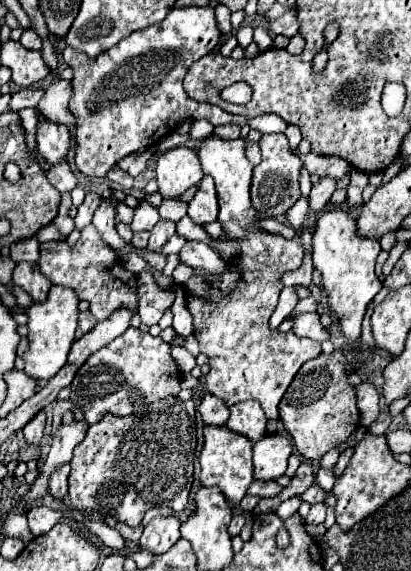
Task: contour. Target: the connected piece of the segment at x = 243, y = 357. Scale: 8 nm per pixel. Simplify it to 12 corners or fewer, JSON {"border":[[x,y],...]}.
{"border":[[244,139],[198,147],[216,183],[220,277],[184,283],[206,387],[268,419],[320,345],[268,325],[302,237],[256,225]]}

